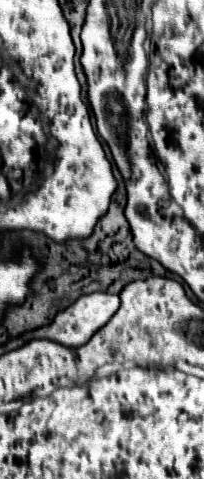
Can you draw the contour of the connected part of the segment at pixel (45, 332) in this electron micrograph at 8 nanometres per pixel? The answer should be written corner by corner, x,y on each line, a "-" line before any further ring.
90,293
90,295
82,295
74,305
70,305
68,309
62,309
56,313
56,317
52,319
52,323
38,327
34,331
24,333
24,343
30,339
52,339
56,343
62,343
66,347
80,347
84,343
90,341
90,337
110,321
110,317
118,311
120,299
118,295
110,295
110,293

